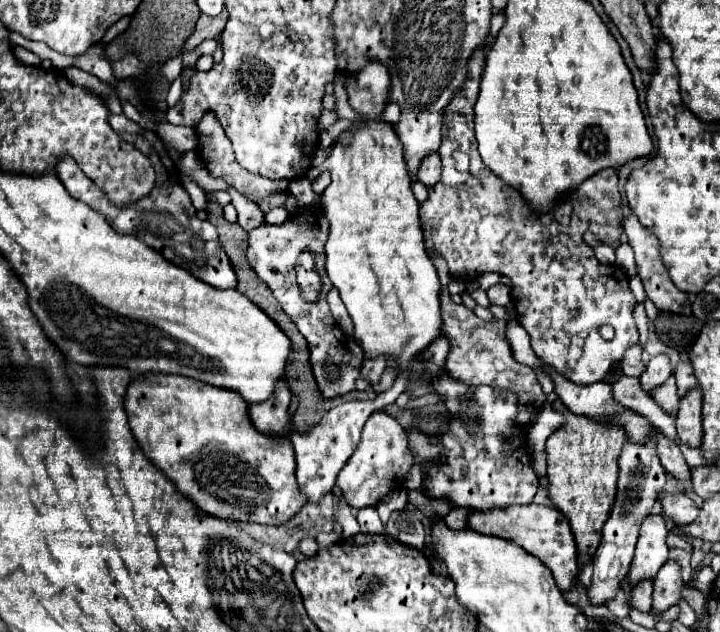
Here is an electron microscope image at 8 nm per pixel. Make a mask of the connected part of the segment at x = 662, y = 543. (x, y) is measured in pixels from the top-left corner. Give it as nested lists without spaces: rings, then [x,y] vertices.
[[[648,516],[642,522],[636,554],[628,572],[630,586],[636,586],[636,582],[642,580],[654,580],[658,570],[668,560],[668,546],[666,546],[666,524],[662,516]]]

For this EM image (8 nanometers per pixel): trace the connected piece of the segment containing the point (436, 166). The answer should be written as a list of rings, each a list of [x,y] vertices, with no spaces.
[[[430,154],[428,158],[422,160],[422,166],[418,170],[418,180],[426,186],[426,188],[432,188],[436,186],[436,182],[440,180],[440,156],[438,154]]]

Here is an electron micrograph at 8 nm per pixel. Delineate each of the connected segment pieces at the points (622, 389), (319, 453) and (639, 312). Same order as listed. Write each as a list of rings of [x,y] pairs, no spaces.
[[[622,376],[618,382],[614,382],[612,390],[614,390],[616,402],[620,402],[622,406],[632,408],[634,412],[642,414],[642,416],[648,418],[654,426],[658,426],[668,438],[676,440],[674,416],[666,414],[652,398],[648,398],[648,394],[642,394],[642,388],[640,388],[640,380],[638,380],[638,378]]]
[[[403,371],[394,381],[392,388],[384,394],[380,394],[374,400],[366,400],[366,402],[344,402],[332,410],[328,410],[324,414],[324,418],[312,426],[306,432],[296,432],[292,430],[290,434],[290,442],[294,446],[296,452],[296,478],[300,484],[302,494],[308,498],[308,502],[318,502],[326,492],[330,492],[336,484],[336,474],[342,470],[342,466],[348,462],[348,458],[352,456],[352,452],[356,450],[358,442],[360,442],[360,432],[364,422],[368,420],[368,416],[376,410],[376,408],[384,408],[390,402],[396,402],[396,398],[404,392],[404,386],[407,382],[407,372]]]
[[[636,304],[636,308],[634,308],[634,322],[636,322],[638,334],[640,334],[638,344],[644,346],[648,342],[648,318],[646,318],[646,312],[644,312],[644,304]]]

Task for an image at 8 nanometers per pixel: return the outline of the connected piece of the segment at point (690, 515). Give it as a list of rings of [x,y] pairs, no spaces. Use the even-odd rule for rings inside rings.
[[[660,494],[658,502],[662,504],[664,512],[676,522],[676,526],[688,524],[698,516],[698,506],[688,494]]]

